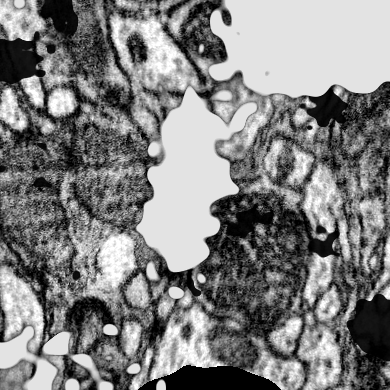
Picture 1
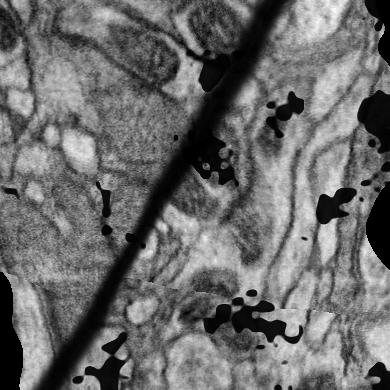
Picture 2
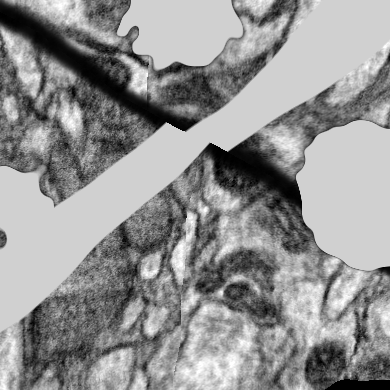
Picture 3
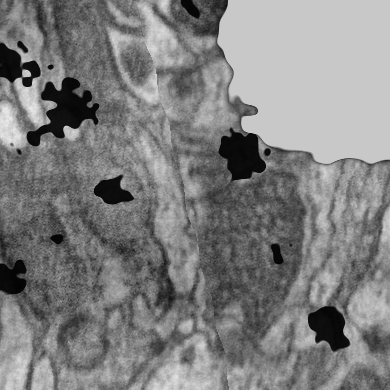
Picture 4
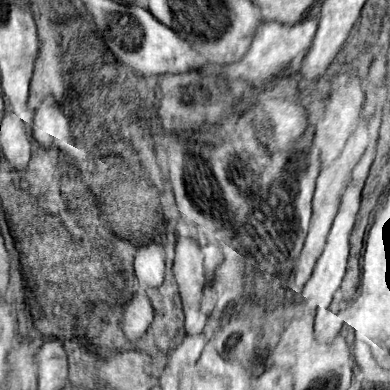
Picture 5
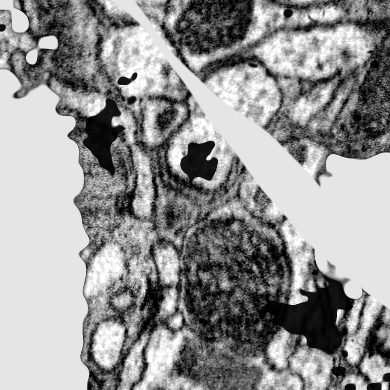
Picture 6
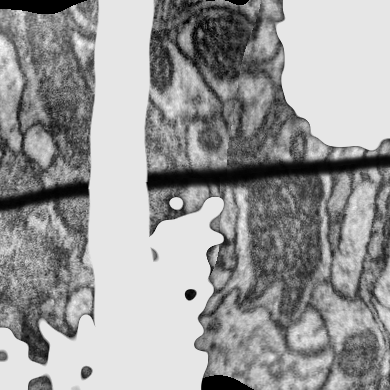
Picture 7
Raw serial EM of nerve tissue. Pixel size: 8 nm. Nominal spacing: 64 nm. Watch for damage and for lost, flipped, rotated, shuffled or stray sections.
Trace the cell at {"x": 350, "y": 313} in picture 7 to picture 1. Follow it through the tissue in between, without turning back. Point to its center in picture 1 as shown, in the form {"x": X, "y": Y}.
{"x": 320, "y": 351}

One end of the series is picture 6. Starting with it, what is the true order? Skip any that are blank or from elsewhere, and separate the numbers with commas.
6, 1, 4, 7, 5, 3, 2

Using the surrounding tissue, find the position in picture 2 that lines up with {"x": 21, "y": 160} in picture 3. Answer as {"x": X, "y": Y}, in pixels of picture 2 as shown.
{"x": 19, "y": 180}

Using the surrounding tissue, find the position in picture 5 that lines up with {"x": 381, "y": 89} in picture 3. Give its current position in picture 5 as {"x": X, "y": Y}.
{"x": 356, "y": 42}

